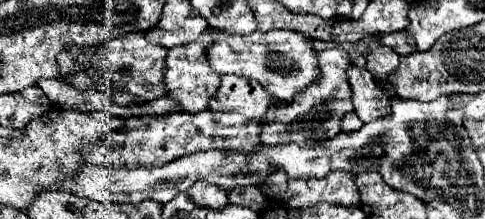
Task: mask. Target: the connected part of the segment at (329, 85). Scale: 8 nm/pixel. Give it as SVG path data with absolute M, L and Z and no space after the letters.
M324 50L318 52L318 62L322 70L322 78L308 86L302 94L298 94L292 104L280 102L278 106L268 108L266 116L270 122L262 128L262 146L284 146L288 142L296 142L300 146L310 146L314 142L324 142L322 138L332 138L338 130L338 122L354 110L352 106L352 88L346 76L348 66L352 66L352 58L346 50Z

